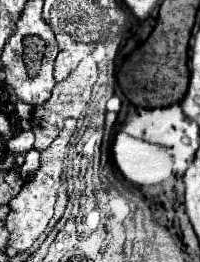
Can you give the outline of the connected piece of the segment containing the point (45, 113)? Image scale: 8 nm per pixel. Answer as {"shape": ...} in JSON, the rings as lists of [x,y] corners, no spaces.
{"shape":[[[87,56],[79,68],[71,74],[71,78],[63,80],[63,82],[57,82],[57,86],[53,88],[53,96],[43,104],[43,106],[37,106],[33,110],[33,116],[31,116],[31,124],[33,124],[33,134],[35,134],[35,148],[37,150],[45,150],[49,148],[49,144],[57,138],[57,134],[61,132],[63,124],[67,118],[79,118],[81,112],[85,110],[85,106],[89,104],[91,100],[91,92],[93,92],[93,86],[97,82],[97,64],[93,60],[93,56]]]}

